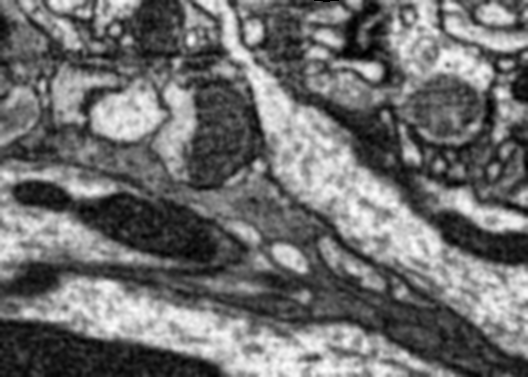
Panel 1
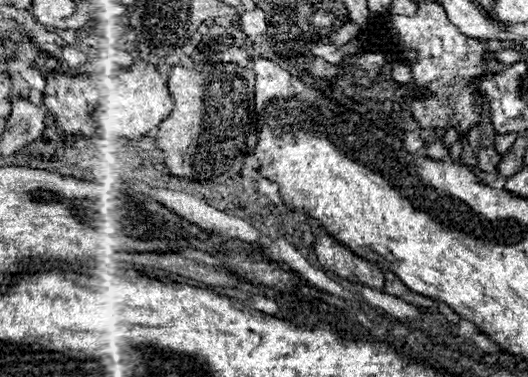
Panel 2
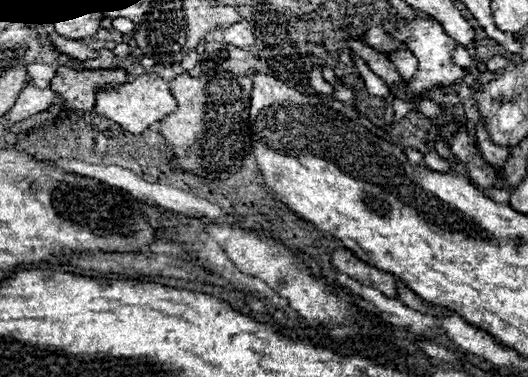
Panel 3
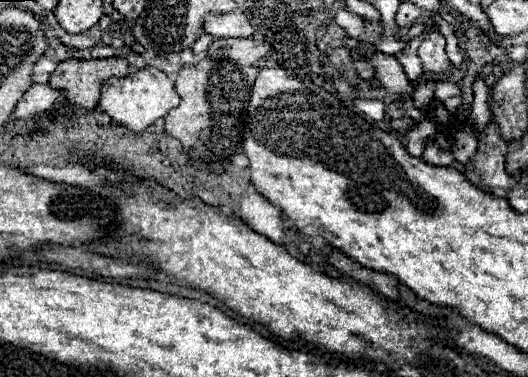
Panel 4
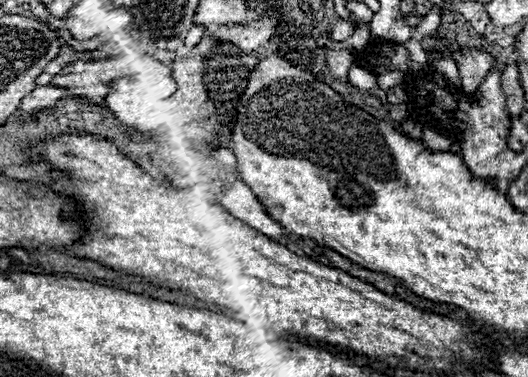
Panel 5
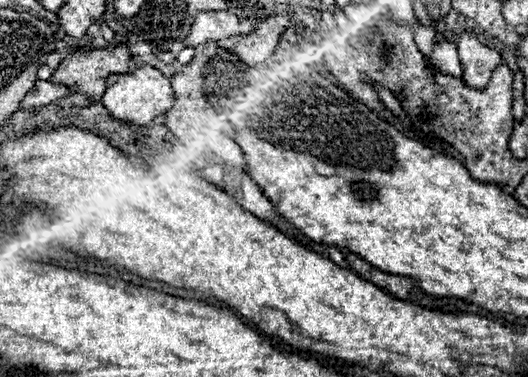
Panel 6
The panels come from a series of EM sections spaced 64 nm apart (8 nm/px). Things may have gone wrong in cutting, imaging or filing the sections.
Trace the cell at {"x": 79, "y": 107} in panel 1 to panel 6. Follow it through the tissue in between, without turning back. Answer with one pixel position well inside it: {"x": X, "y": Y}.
{"x": 87, "y": 71}

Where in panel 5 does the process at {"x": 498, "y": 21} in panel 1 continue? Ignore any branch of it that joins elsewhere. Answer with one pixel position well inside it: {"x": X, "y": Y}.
{"x": 506, "y": 10}

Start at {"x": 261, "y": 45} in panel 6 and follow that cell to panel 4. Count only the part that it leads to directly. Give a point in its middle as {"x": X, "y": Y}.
{"x": 246, "y": 52}

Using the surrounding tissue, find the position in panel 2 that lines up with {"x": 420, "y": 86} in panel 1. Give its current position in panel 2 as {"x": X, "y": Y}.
{"x": 424, "y": 81}

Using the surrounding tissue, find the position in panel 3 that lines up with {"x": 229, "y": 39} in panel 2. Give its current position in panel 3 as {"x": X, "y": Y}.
{"x": 223, "y": 54}

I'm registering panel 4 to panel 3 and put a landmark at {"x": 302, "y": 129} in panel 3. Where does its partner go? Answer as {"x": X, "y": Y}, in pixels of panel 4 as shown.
{"x": 303, "y": 126}

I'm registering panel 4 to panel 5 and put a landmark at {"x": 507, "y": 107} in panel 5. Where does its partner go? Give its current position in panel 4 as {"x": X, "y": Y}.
{"x": 506, "y": 123}

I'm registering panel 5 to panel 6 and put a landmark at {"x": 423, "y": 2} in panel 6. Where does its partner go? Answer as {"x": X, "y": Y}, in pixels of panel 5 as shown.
{"x": 414, "y": 0}

